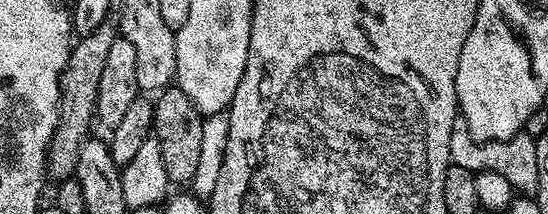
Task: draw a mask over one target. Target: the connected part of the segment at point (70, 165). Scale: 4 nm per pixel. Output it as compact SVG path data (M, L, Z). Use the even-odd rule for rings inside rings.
M107 20L102 23L102 27L98 27L98 31L79 38L69 52L66 67L60 74L60 122L48 148L46 173L51 180L53 177L53 182L69 180L75 174L80 148L90 137L88 128L94 125L98 79L102 79L102 66L106 63L106 54L117 36L117 26L111 20Z

